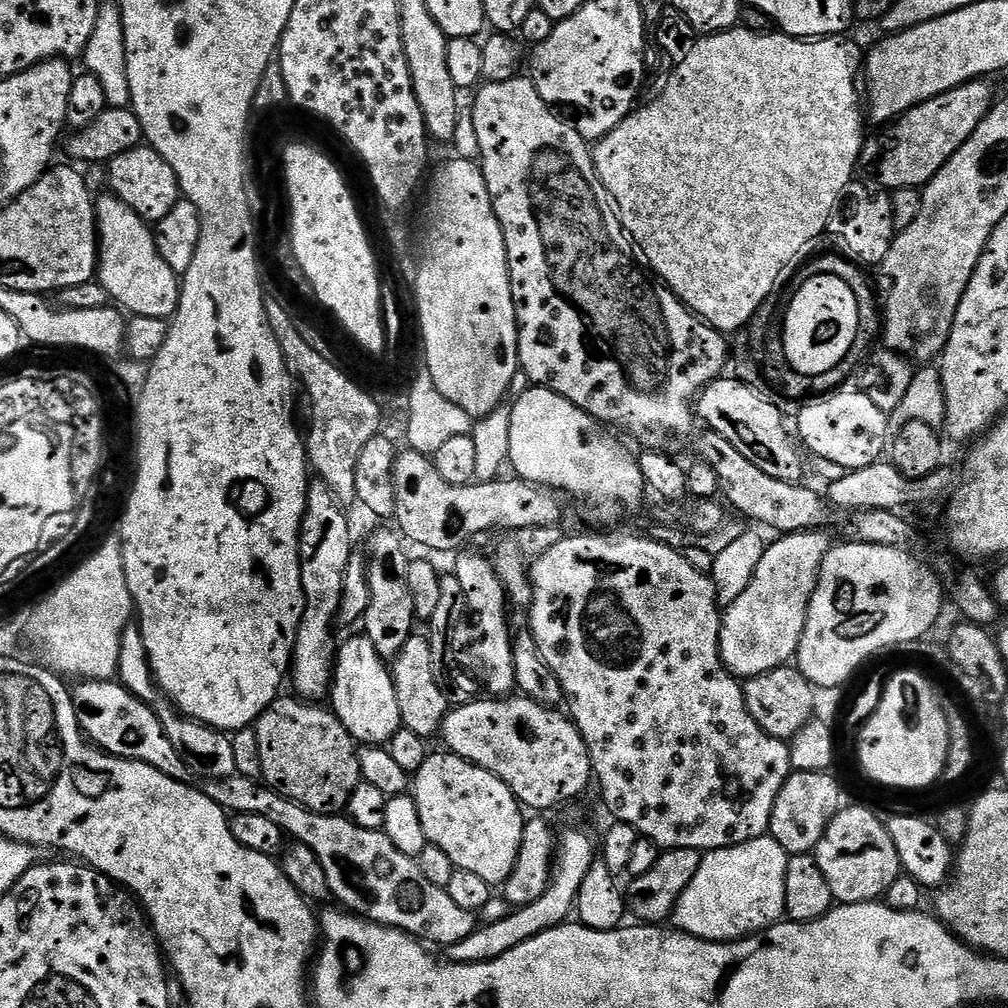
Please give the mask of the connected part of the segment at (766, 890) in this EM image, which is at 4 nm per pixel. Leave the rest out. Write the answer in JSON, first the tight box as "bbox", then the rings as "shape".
{"bbox":[670,834,790,944],"shape":[[[771,834],[754,838],[750,842],[742,842],[738,846],[719,848],[713,852],[705,852],[700,857],[698,874],[694,874],[690,886],[678,898],[676,909],[670,917],[677,929],[703,940],[712,940],[715,944],[724,944],[727,940],[744,940],[757,932],[765,932],[771,924],[779,924],[786,913],[786,870],[790,854],[778,846]]]}

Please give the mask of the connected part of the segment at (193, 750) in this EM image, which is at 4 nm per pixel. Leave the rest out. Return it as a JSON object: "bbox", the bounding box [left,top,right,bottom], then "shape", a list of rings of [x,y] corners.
{"bbox":[116,626,237,781],"shape":[[[129,626],[122,634],[116,676],[119,683],[123,684],[129,692],[133,692],[143,704],[151,704],[155,707],[156,717],[162,722],[162,730],[166,730],[166,738],[170,738],[170,746],[174,746],[178,758],[182,758],[182,762],[192,772],[193,777],[205,781],[221,780],[237,775],[231,735],[227,732],[219,732],[217,728],[211,728],[197,720],[189,720],[188,717],[180,715],[167,699],[162,698],[160,687],[152,678],[152,667],[146,654],[146,642],[139,627]]]}

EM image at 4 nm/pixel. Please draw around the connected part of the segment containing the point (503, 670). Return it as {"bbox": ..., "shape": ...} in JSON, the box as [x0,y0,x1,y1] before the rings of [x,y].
{"bbox":[454,550,517,698],"shape":[[[464,550],[455,557],[456,568],[454,575],[462,585],[464,595],[464,606],[467,615],[472,615],[472,620],[476,623],[476,652],[480,655],[480,664],[488,671],[488,688],[493,697],[508,698],[517,691],[516,679],[514,678],[514,654],[512,653],[512,641],[514,639],[513,629],[508,629],[508,604],[510,597],[507,588],[500,581],[499,574],[496,573],[495,563],[490,562],[480,552],[468,552]]]}

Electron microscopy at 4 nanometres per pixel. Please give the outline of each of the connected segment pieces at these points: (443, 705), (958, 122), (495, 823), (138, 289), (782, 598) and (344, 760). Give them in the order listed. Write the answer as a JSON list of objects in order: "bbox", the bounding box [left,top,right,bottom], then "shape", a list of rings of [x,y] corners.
[{"bbox":[390,634,450,738],"shape":[[[413,634],[394,659],[390,671],[394,690],[398,694],[398,714],[401,725],[414,734],[425,738],[439,733],[444,726],[444,720],[450,711],[450,697],[438,686],[438,678],[434,678],[434,654],[432,640],[429,637]]]},{"bbox":[872,79,994,190],"shape":[[[987,79],[969,80],[967,84],[958,86],[954,90],[946,90],[918,106],[914,106],[909,112],[903,112],[902,115],[891,125],[892,128],[880,140],[880,145],[876,148],[876,161],[873,162],[872,168],[876,171],[875,183],[884,190],[895,190],[898,188],[915,188],[923,189],[924,185],[929,184],[946,166],[946,162],[952,155],[959,150],[974,134],[976,127],[986,118],[988,111],[992,109],[994,97],[992,97],[992,88]]]},{"bbox":[410,750,526,886],"shape":[[[447,750],[433,751],[426,762],[422,762],[422,770],[415,772],[410,794],[416,800],[418,818],[422,818],[422,830],[426,830],[428,842],[446,850],[456,869],[471,870],[493,886],[503,886],[508,881],[522,846],[526,816],[520,801],[497,776]]]},{"bbox":[96,194,181,321],"shape":[[[105,194],[96,200],[96,235],[100,238],[98,282],[109,297],[133,317],[167,321],[175,316],[180,305],[181,281],[178,274],[166,266],[166,258],[162,258],[156,245],[153,225],[117,196]]]},{"bbox":[720,530,830,678],"shape":[[[813,530],[811,532],[789,532],[776,538],[776,541],[769,543],[762,554],[762,562],[758,562],[758,570],[754,570],[754,578],[750,578],[750,586],[738,594],[738,598],[723,609],[720,618],[720,657],[725,668],[737,678],[747,678],[749,676],[761,676],[775,668],[782,668],[793,663],[796,651],[800,645],[800,639],[804,633],[804,627],[808,621],[808,609],[812,607],[812,596],[816,592],[816,577],[820,575],[820,567],[824,561],[824,555],[827,554],[830,547],[828,541],[829,533],[824,530]]]},{"bbox":[254,698,361,814],"shape":[[[278,698],[267,708],[256,721],[254,727],[258,734],[258,750],[262,750],[262,776],[269,788],[303,804],[311,812],[340,814],[347,809],[350,794],[361,784],[360,767],[356,757],[358,745],[342,726],[331,707],[322,707],[319,703],[309,702],[301,698],[284,700]]]}]

